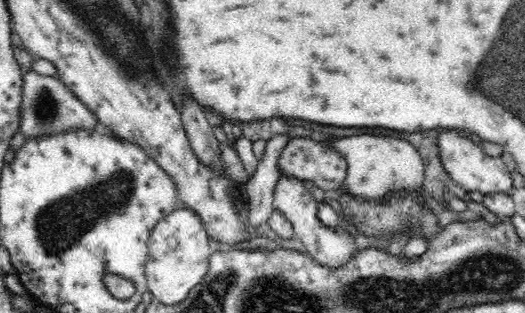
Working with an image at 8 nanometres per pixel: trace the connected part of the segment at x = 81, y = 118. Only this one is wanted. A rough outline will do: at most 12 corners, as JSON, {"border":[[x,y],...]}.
{"border":[[22,75],[24,141],[106,130],[59,77]]}

